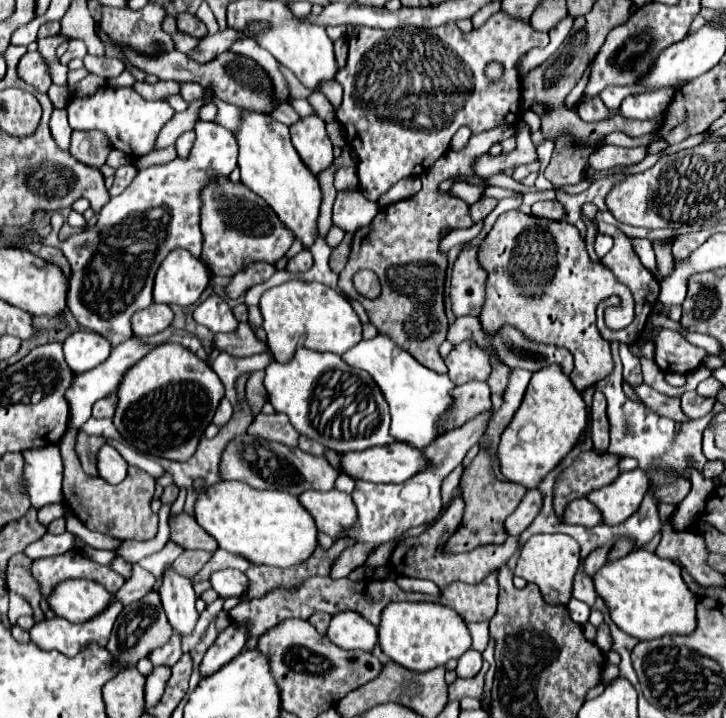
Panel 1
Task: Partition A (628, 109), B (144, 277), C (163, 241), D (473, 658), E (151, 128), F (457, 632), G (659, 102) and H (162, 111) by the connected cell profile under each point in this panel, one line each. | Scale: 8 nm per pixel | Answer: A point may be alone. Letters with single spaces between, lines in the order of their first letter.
A G
B C
D
E H
F

